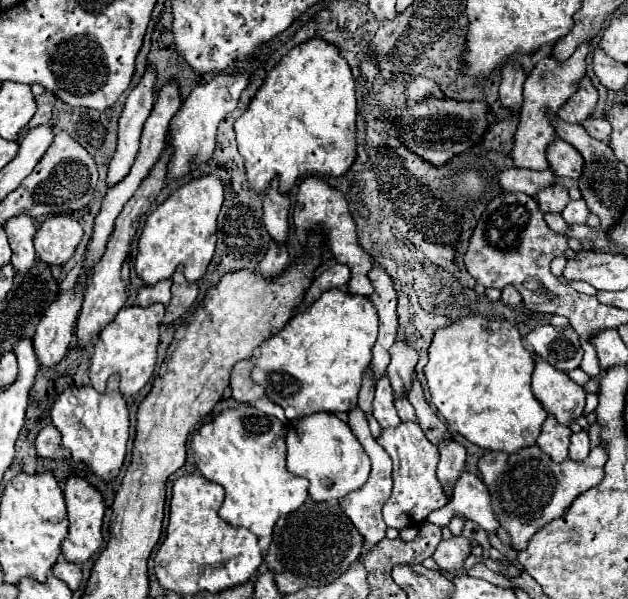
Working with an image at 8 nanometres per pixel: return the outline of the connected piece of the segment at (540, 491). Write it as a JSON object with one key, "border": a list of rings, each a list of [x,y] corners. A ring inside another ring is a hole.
{"border":[[[600,444],[592,448],[586,460],[564,460],[562,464],[554,464],[548,456],[544,456],[538,446],[528,446],[518,450],[516,454],[504,452],[486,452],[480,462],[480,474],[484,484],[492,494],[492,508],[500,518],[502,528],[510,534],[516,550],[522,550],[530,536],[546,526],[550,520],[564,514],[564,510],[586,490],[596,486],[604,478],[604,464],[608,460],[606,446]]]}

